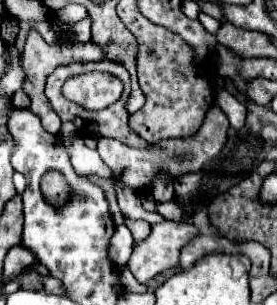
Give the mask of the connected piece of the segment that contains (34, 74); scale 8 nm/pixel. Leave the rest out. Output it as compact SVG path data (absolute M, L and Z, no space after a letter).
M30 29L28 33L28 39L26 39L26 47L24 47L24 55L22 55L22 65L24 65L24 71L26 71L26 81L24 81L24 91L30 95L32 99L32 105L30 109L36 111L42 119L42 125L46 131L52 131L52 134L57 134L60 131L60 117L56 115L56 111L52 109L48 97L44 95L44 83L46 83L46 77L56 69L56 67L64 67L64 65L72 65L72 63L90 63L90 61L102 61L102 55L100 51L96 51L92 47L92 43L86 43L86 45L74 45L74 43L64 43L64 45L48 45L40 33L36 29Z

